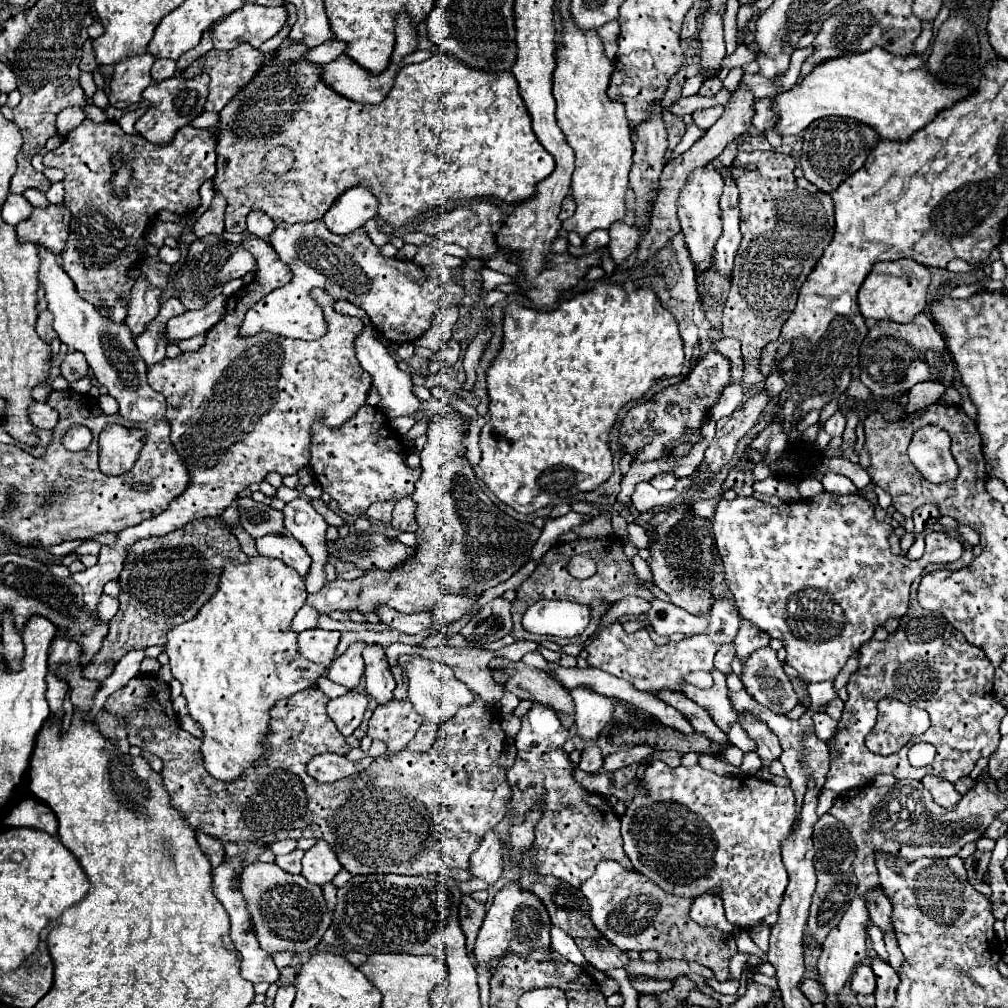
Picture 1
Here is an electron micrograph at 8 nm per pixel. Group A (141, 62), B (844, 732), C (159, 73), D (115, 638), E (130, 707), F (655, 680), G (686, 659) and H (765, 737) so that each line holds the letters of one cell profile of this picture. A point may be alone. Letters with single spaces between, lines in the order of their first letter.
A
B
C
D
E
F G
H

